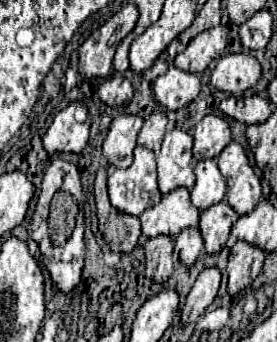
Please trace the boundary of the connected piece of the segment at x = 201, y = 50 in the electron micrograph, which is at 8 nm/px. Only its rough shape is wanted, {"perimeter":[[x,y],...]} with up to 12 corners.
{"perimeter":[[202,31],[176,55],[176,67],[202,73],[222,55],[228,31]]}

